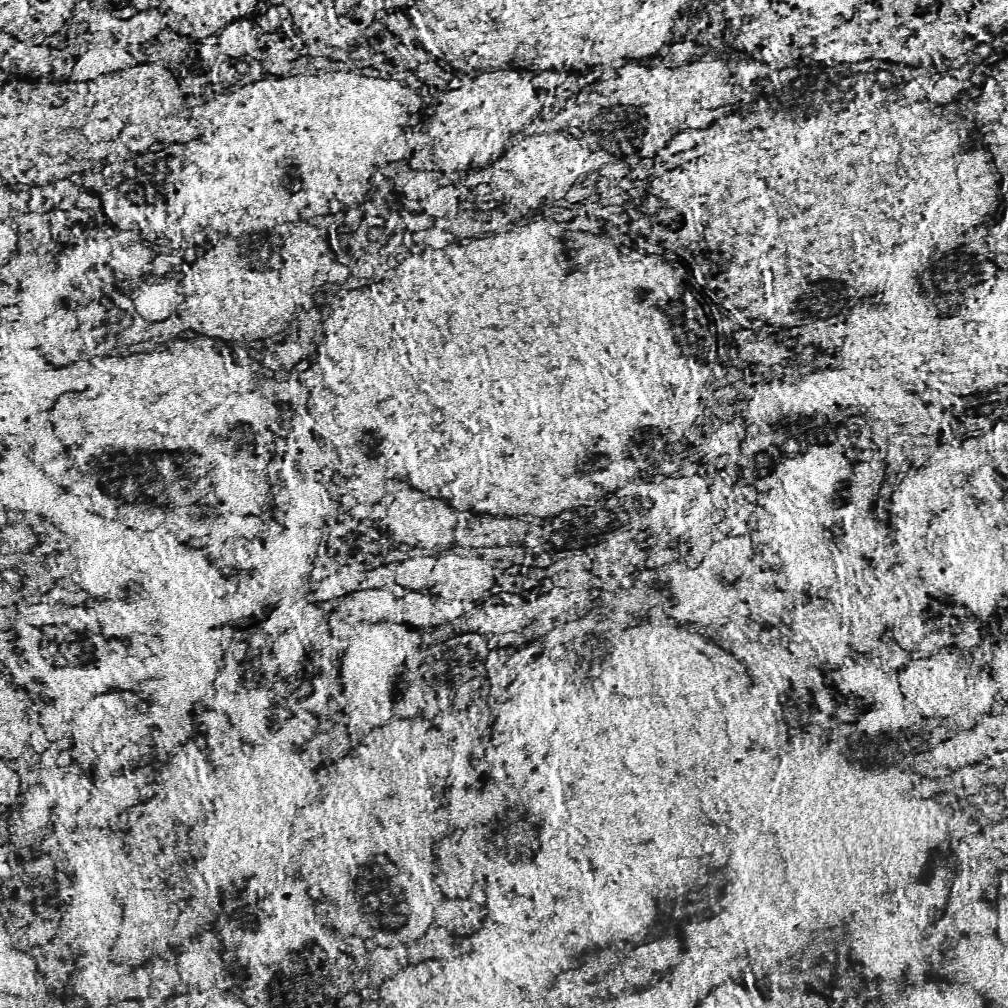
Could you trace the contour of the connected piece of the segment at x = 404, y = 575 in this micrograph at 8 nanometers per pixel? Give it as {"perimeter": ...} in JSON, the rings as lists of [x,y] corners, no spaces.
{"perimeter":[[[410,558],[396,568],[396,584],[404,590],[420,590],[434,566],[434,558]]]}

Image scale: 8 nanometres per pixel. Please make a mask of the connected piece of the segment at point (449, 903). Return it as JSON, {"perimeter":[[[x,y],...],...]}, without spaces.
{"perimeter":[[[442,898],[436,908],[436,922],[442,924],[448,932],[454,932],[456,936],[466,936],[482,928],[482,912],[484,910],[468,898]]]}

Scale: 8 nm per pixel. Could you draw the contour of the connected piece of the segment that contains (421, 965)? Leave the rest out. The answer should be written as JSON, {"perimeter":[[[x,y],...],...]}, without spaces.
{"perimeter":[[[422,960],[416,964],[416,978],[420,982],[426,982],[434,972],[438,972],[438,968],[440,968],[440,964],[436,960]]]}

